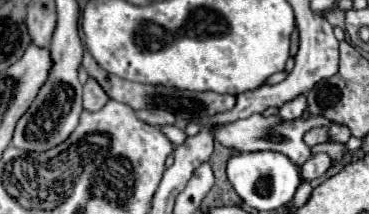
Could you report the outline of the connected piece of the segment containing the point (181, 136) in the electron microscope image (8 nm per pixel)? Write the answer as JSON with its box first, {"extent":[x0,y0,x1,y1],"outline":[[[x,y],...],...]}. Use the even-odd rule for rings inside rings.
{"extent":[161,125,185,145],"outline":[[[165,125],[165,127],[161,127],[161,131],[175,143],[175,145],[181,145],[183,141],[185,141],[185,133],[179,129],[179,127],[175,127],[175,125]]]}

